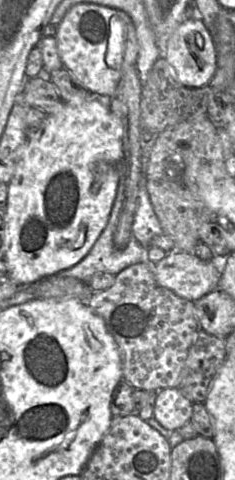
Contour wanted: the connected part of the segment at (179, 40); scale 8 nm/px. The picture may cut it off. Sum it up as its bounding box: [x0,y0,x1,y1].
[164,17,217,88]

